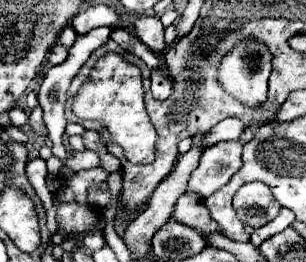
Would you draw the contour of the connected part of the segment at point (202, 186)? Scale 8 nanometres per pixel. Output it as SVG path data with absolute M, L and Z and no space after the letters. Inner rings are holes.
M222 141L204 149L200 157L200 165L192 171L186 191L196 193L200 197L212 195L216 189L226 185L240 169L242 141Z

